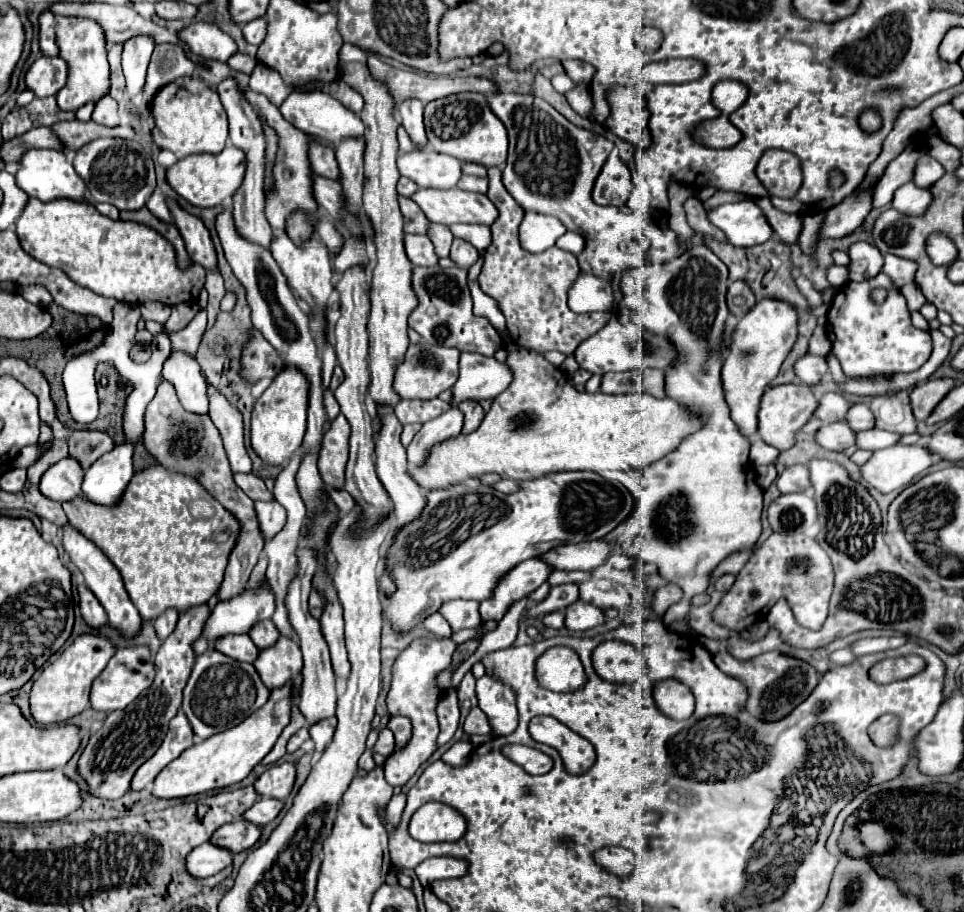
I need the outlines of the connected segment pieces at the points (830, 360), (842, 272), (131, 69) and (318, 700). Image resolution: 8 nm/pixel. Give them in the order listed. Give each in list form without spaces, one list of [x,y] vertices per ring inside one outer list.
[[[831,352],[827,355],[826,359],[829,367],[829,372],[833,380],[837,383],[842,383],[846,376],[841,369],[839,361]]]
[[[831,265],[829,273],[827,273],[827,281],[831,285],[835,285],[835,289],[839,289],[843,283],[847,283],[847,267],[839,267],[839,265]]]
[[[139,35],[125,41],[121,63],[123,63],[123,75],[127,79],[127,93],[131,97],[137,95],[145,85],[145,73],[153,47],[155,47],[155,39],[149,35]]]
[[[305,529],[301,533],[301,545],[297,551],[299,557],[299,571],[297,577],[293,579],[293,583],[289,585],[289,593],[287,593],[287,609],[289,609],[289,621],[297,633],[299,639],[299,647],[303,651],[303,687],[301,687],[301,697],[299,697],[299,707],[301,713],[309,723],[317,723],[317,719],[325,719],[325,717],[333,717],[335,715],[335,673],[331,667],[331,659],[329,659],[329,649],[325,643],[325,637],[321,633],[319,621],[313,619],[307,611],[307,599],[309,599],[309,591],[311,591],[311,579],[313,579],[313,571],[317,569],[317,561],[313,561],[315,551],[309,551],[305,547]]]

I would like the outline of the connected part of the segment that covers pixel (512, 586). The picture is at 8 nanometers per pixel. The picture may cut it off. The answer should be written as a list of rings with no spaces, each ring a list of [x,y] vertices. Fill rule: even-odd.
[[[539,557],[519,563],[513,571],[509,571],[509,575],[505,575],[505,579],[501,579],[501,585],[497,587],[497,593],[493,595],[493,599],[481,601],[483,621],[489,621],[489,619],[501,621],[513,601],[527,597],[533,589],[545,583],[551,573],[553,573],[553,567]]]

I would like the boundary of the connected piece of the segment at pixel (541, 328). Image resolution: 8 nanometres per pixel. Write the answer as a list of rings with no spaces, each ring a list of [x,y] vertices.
[[[499,167],[489,169],[487,197],[493,201],[493,205],[497,205],[499,217],[491,225],[493,243],[485,251],[485,265],[479,275],[481,291],[497,301],[499,311],[507,319],[507,331],[517,345],[533,349],[537,353],[547,353],[555,349],[565,355],[573,355],[579,343],[595,335],[611,319],[611,315],[609,313],[577,315],[569,311],[565,295],[569,291],[569,283],[573,283],[573,279],[577,279],[579,275],[577,257],[573,253],[567,253],[559,247],[551,247],[549,251],[533,255],[521,249],[517,233],[525,211],[517,205],[517,201],[509,195],[505,185],[501,183]]]

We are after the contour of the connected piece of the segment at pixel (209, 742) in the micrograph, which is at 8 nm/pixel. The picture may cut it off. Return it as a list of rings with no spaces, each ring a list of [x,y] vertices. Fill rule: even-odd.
[[[291,683],[285,687],[271,691],[269,703],[249,715],[241,725],[221,731],[193,747],[185,749],[175,761],[171,761],[153,781],[151,795],[157,799],[183,799],[189,795],[207,793],[213,789],[231,787],[243,781],[251,769],[271,751],[277,737],[281,735],[283,727],[289,723],[289,707],[293,705],[291,699]]]

